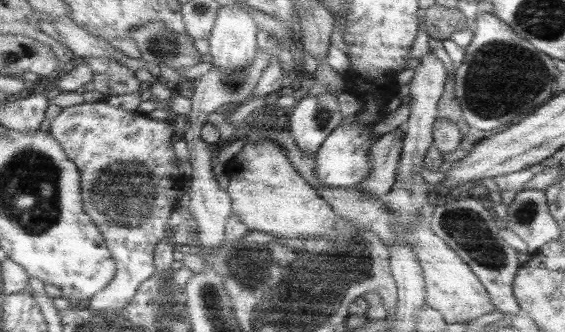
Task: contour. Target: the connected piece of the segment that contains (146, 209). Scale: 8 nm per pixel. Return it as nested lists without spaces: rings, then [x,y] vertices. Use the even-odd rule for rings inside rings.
[[[105,100],[63,108],[51,121],[50,134],[80,171],[84,212],[100,229],[110,256],[115,261],[115,276],[111,284],[95,294],[87,304],[93,311],[125,308],[135,298],[139,286],[153,276],[155,249],[161,241],[170,238],[168,223],[174,211],[177,191],[190,183],[189,176],[183,177],[179,173],[173,147],[175,131],[171,121],[155,120],[146,113],[116,108]]]

